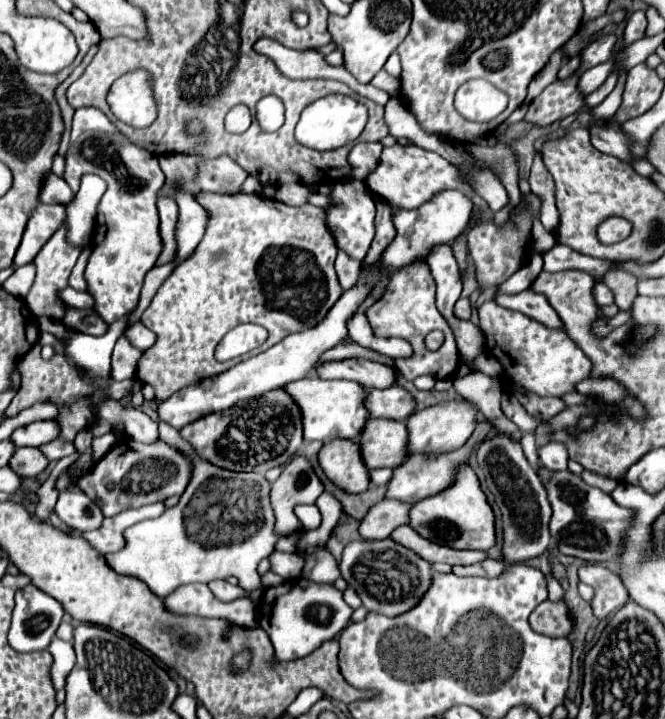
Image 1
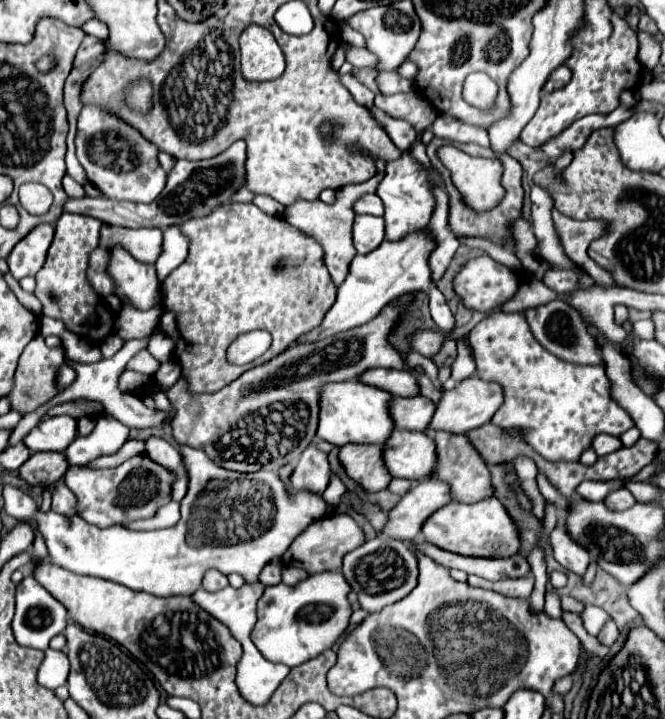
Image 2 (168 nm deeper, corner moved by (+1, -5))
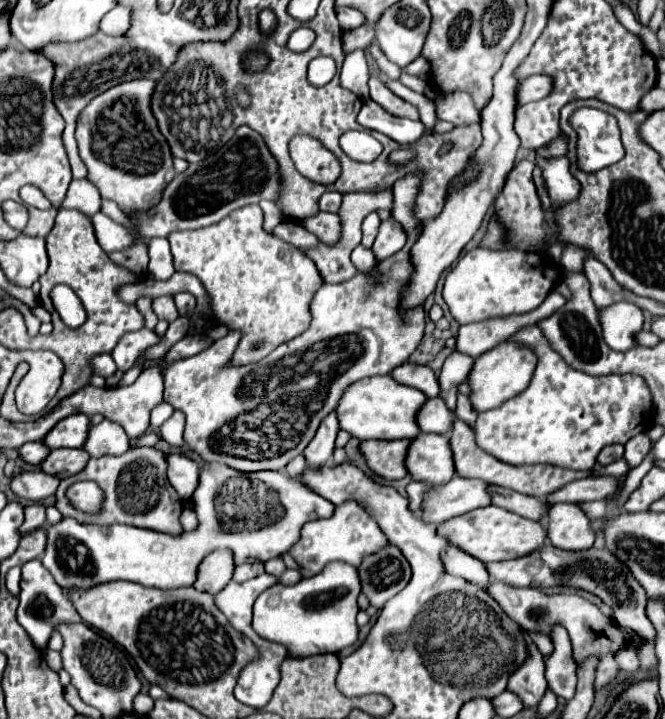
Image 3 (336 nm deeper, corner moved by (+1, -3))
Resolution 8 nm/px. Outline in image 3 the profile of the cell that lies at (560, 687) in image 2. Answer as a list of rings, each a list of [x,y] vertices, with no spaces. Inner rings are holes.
[[[555,625],[551,629],[551,641],[555,645],[553,653],[545,657],[545,677],[549,683],[549,689],[561,697],[561,699],[571,699],[571,693],[575,693],[575,661],[571,657],[571,639],[563,625]]]

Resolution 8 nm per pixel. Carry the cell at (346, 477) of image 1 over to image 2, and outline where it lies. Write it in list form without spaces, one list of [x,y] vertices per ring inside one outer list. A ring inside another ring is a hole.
[[[343,445],[339,461],[347,475],[365,491],[381,491],[393,479],[383,463],[381,445]]]

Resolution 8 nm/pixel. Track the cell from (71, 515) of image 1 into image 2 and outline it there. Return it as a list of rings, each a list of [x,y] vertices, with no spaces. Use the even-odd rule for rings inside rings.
[[[57,483],[53,493],[51,493],[51,499],[53,499],[53,511],[55,513],[61,513],[61,515],[75,515],[75,495],[71,495],[69,487],[65,483]]]

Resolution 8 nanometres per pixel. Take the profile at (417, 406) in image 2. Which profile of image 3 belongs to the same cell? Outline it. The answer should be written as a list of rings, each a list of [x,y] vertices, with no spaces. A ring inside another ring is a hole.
[[[431,397],[423,403],[423,409],[417,413],[417,425],[423,433],[447,433],[453,427],[453,413],[445,407],[441,397]]]

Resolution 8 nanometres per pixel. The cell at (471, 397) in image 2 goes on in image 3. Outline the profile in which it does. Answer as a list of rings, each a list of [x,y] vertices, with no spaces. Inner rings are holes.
[[[499,343],[495,349],[483,353],[479,359],[475,359],[473,369],[467,377],[467,383],[471,387],[469,401],[471,401],[473,409],[477,413],[495,409],[495,407],[503,405],[507,399],[511,399],[517,393],[521,393],[523,389],[527,389],[529,379],[533,377],[535,361],[537,361],[535,355],[517,343]]]

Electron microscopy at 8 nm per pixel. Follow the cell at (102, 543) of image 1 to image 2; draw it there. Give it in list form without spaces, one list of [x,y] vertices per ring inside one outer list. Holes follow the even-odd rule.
[[[171,501],[171,503],[167,503],[167,507],[161,507],[153,519],[141,519],[141,521],[129,523],[125,527],[129,527],[129,529],[161,529],[161,527],[177,525],[179,519],[181,519],[179,503]]]

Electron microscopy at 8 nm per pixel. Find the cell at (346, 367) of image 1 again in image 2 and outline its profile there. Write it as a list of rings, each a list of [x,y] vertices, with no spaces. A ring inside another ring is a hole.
[[[375,369],[363,373],[361,381],[383,387],[385,391],[393,391],[397,397],[419,395],[419,383],[409,369]]]

